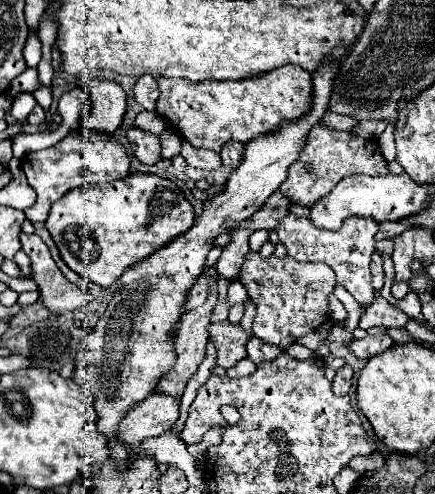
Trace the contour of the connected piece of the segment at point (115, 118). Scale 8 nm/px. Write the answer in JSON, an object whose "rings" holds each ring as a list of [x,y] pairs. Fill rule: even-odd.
{"rings":[[[91,79],[89,83],[81,83],[78,80],[77,84],[89,91],[92,101],[91,111],[81,125],[81,133],[83,131],[113,133],[121,125],[121,119],[125,115],[127,93],[115,81]]]}

